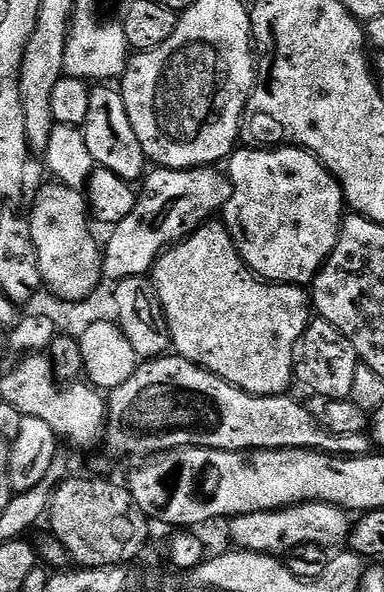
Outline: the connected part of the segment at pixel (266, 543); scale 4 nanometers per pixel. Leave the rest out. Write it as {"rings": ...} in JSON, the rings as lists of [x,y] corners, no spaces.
{"rings":[[[305,502],[302,506],[288,506],[282,510],[268,510],[244,514],[228,523],[232,545],[242,550],[254,550],[260,554],[287,556],[299,544],[319,544],[326,548],[337,548],[346,541],[351,529],[351,518],[339,506],[329,502]]]}

